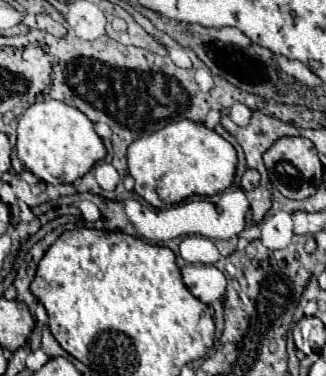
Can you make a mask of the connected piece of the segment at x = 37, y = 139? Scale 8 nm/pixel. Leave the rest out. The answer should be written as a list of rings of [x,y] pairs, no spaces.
[[[63,101],[33,103],[21,117],[17,127],[17,157],[19,161],[45,183],[73,183],[83,177],[97,161],[105,157],[105,145],[95,133],[93,123],[79,109]]]

